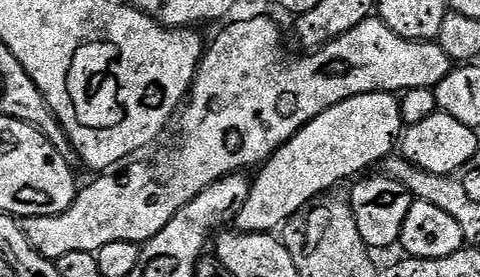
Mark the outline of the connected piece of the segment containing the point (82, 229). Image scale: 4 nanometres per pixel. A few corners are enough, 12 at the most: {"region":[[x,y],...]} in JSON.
{"region":[[377,16],[296,58],[269,18],[202,53],[181,131],[24,219],[45,258],[150,242],[351,96],[454,62]]}

